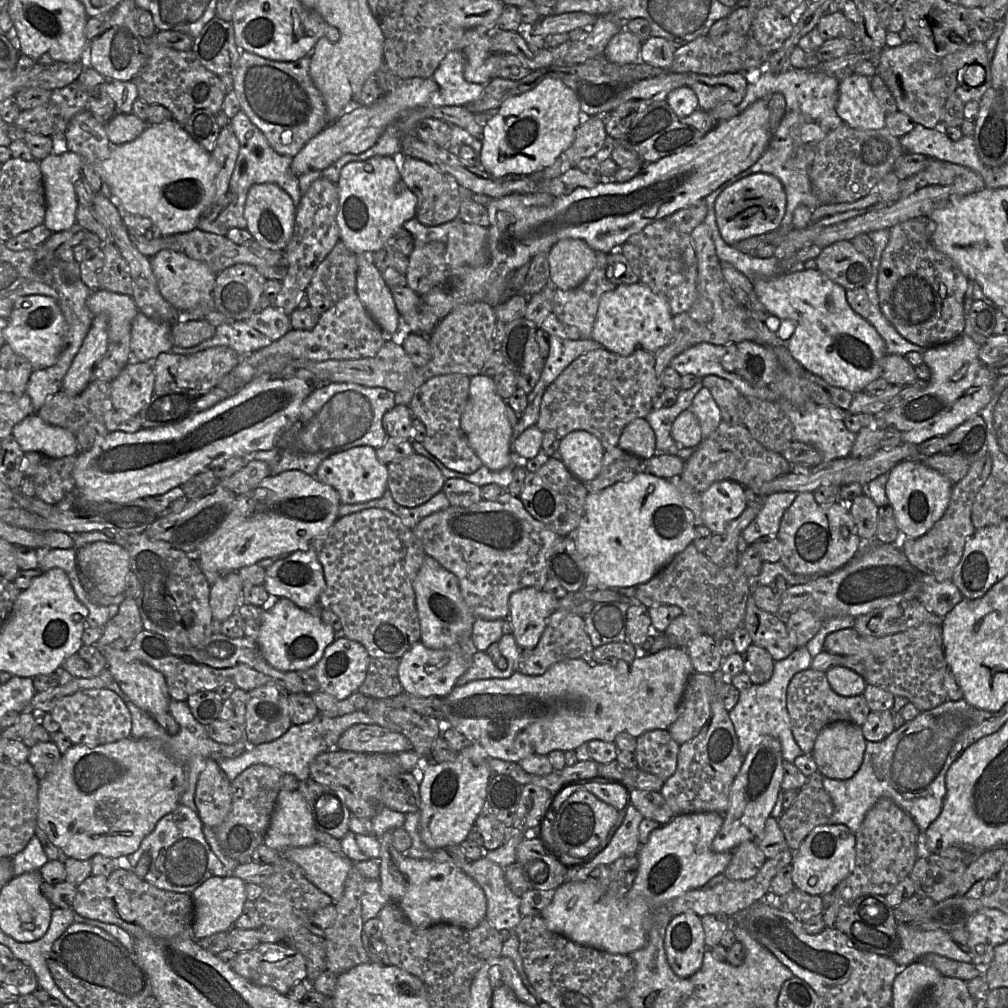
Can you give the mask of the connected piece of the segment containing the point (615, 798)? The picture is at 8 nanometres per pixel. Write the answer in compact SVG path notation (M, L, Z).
M575 782L564 785L562 795L553 803L555 812L559 810L564 801L575 791L585 790L603 802L613 806L618 811L626 809L629 804L629 797L623 784L609 784L599 782Z

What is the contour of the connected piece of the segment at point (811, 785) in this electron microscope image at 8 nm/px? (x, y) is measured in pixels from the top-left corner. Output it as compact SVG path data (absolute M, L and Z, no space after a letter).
M821 773L810 775L795 801L777 819L790 850L796 852L815 827L829 824L834 804L822 781Z

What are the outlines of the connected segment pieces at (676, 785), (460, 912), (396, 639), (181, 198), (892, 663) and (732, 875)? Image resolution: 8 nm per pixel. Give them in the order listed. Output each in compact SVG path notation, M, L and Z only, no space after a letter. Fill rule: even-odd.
M721 671L711 676L716 685L711 701L711 718L696 737L680 745L676 771L661 789L673 816L707 812L724 815L729 806L731 786L744 761L729 712L720 698L721 688L731 681L727 681Z
M395 828L388 829L380 841L379 883L381 891L395 902L410 924L423 929L435 924L451 924L473 929L486 918L487 900L481 887L450 862L409 858L393 846Z
M369 508L359 512L354 512L343 517L339 517L325 534L314 540L312 546L314 547L319 561L323 566L326 582L325 589L319 598L319 604L321 605L321 608L331 610L339 617L342 624L343 636L361 643L366 648L370 657L377 658L400 659L413 644L420 641L421 627L415 603L413 581L422 565L426 553L412 529L405 526L399 517L383 508Z
M173 119L147 125L134 141L112 146L109 158L95 164L95 171L109 185L111 193L121 201L125 212L149 218L162 236L186 233L197 228L200 218L211 207L215 194L212 154L205 151Z
M921 624L884 637L862 636L854 627L845 628L830 633L824 641L824 649L832 654L858 657L865 667L863 678L866 684L877 686L894 696L906 698L919 712L931 710L948 700L944 676L949 668L944 653L942 628L939 624Z
M752 841L741 843L734 851L723 875L726 880L748 880L762 868L767 858Z

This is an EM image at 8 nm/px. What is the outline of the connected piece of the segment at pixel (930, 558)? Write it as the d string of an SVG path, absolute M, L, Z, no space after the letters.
M988 453L972 463L968 473L954 484L944 515L929 531L918 538L901 538L898 545L918 572L933 576L938 581L952 580L955 568L963 556L965 545L976 531L971 518L975 497L991 475L992 458Z

